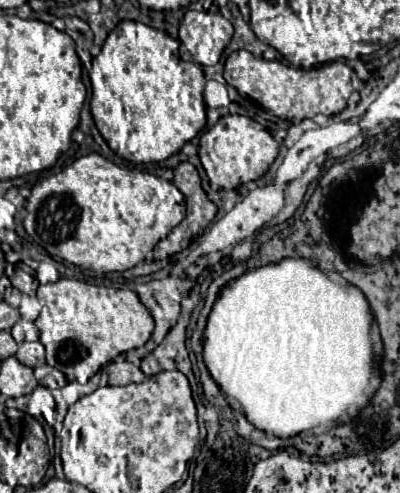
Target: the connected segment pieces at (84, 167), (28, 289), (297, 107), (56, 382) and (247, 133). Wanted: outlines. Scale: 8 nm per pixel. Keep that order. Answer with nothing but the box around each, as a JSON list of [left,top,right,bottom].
[[24,152,186,272],[10,269,39,294],[224,50,354,120],[34,364,68,388],[200,116,280,190]]

